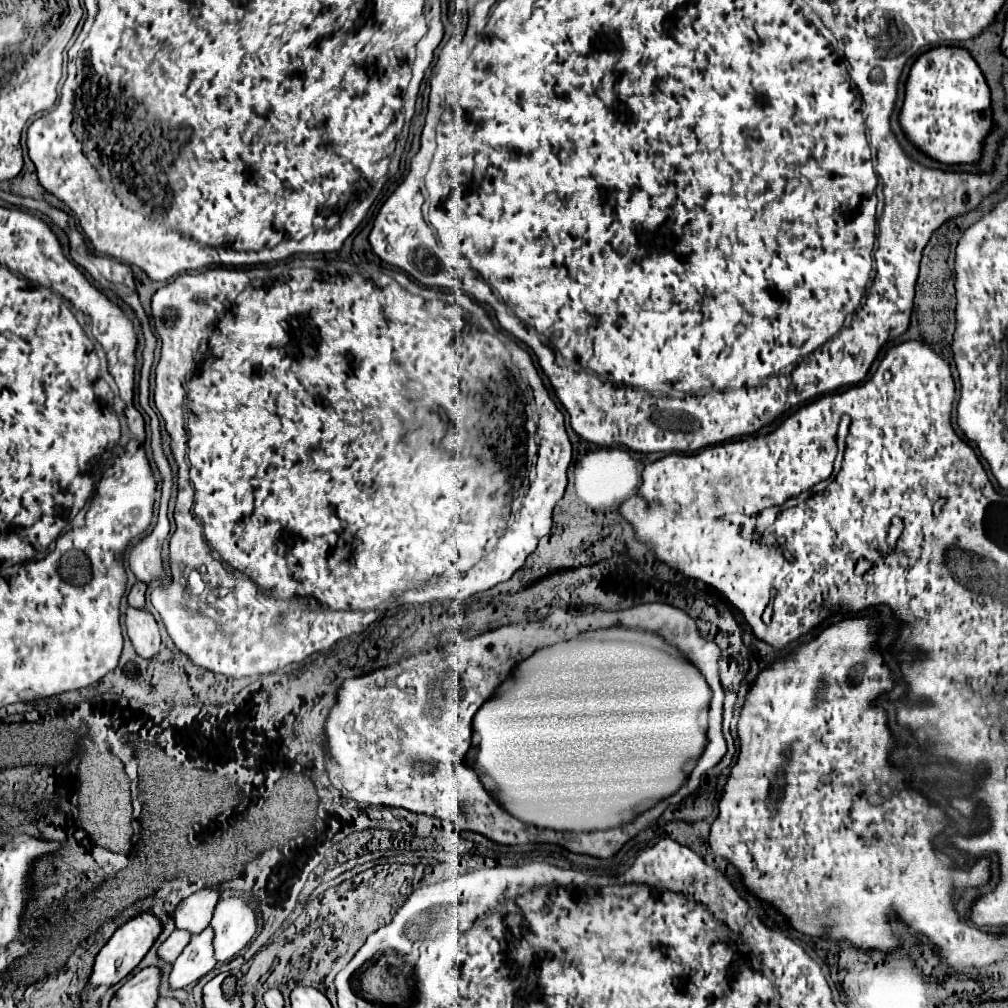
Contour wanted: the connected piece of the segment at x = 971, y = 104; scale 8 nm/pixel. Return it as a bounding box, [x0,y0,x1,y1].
[900,47,990,165]

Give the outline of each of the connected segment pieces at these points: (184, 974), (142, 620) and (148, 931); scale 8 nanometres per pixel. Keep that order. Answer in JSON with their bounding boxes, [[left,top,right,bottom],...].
[[168,929,216,989],[126,609,160,659],[86,913,162,989]]

